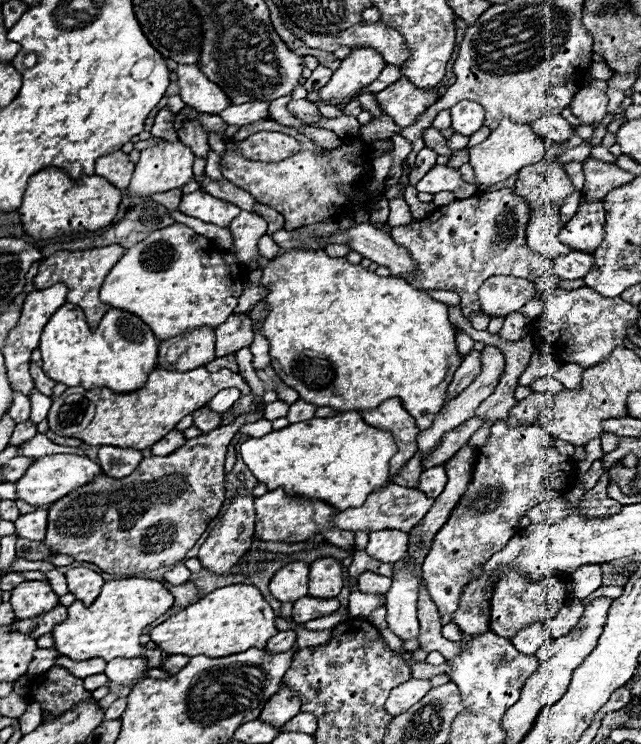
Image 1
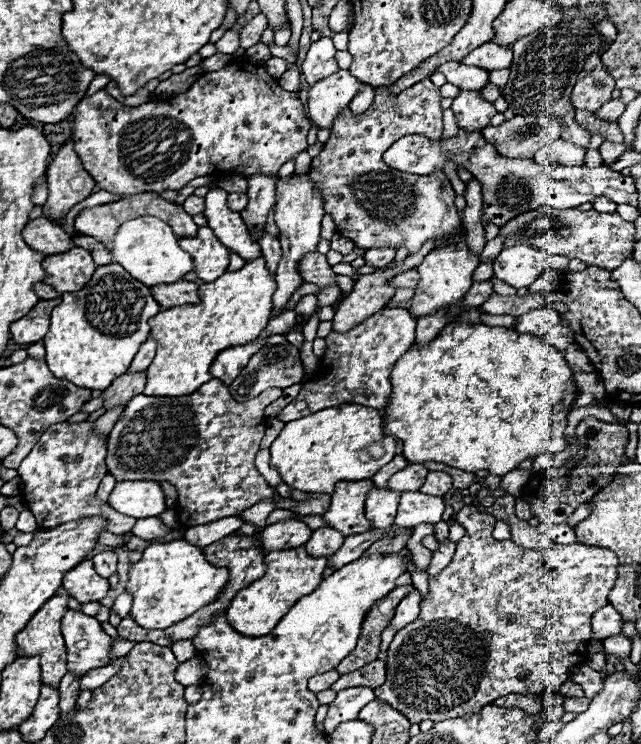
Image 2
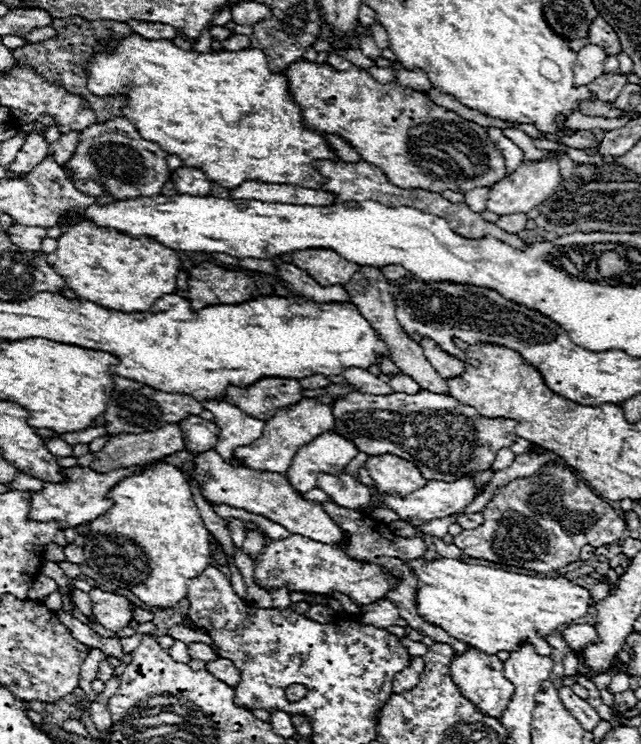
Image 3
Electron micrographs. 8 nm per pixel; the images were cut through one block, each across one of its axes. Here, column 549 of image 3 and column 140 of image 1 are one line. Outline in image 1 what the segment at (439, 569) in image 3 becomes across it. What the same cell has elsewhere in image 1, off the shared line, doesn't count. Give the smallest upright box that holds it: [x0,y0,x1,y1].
[52,578,174,668]

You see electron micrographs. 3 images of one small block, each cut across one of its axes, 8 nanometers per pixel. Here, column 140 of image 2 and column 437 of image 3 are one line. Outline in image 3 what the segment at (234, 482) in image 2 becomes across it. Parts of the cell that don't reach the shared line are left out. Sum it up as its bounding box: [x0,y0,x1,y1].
[334,390,516,480]

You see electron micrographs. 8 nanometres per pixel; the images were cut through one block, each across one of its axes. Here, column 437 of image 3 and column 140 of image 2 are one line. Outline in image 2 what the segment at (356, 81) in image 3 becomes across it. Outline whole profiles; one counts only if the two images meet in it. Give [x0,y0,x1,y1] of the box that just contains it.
[72,60,310,194]

